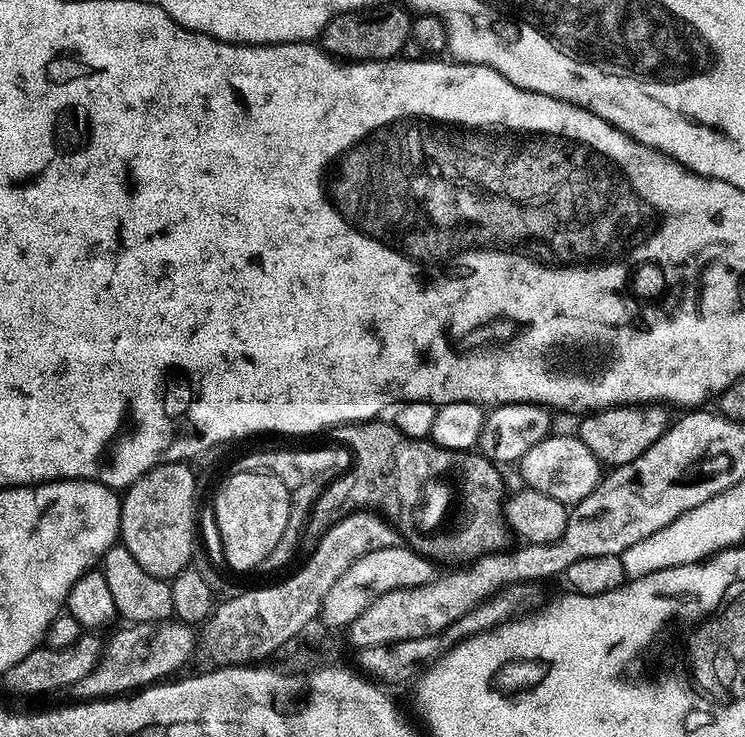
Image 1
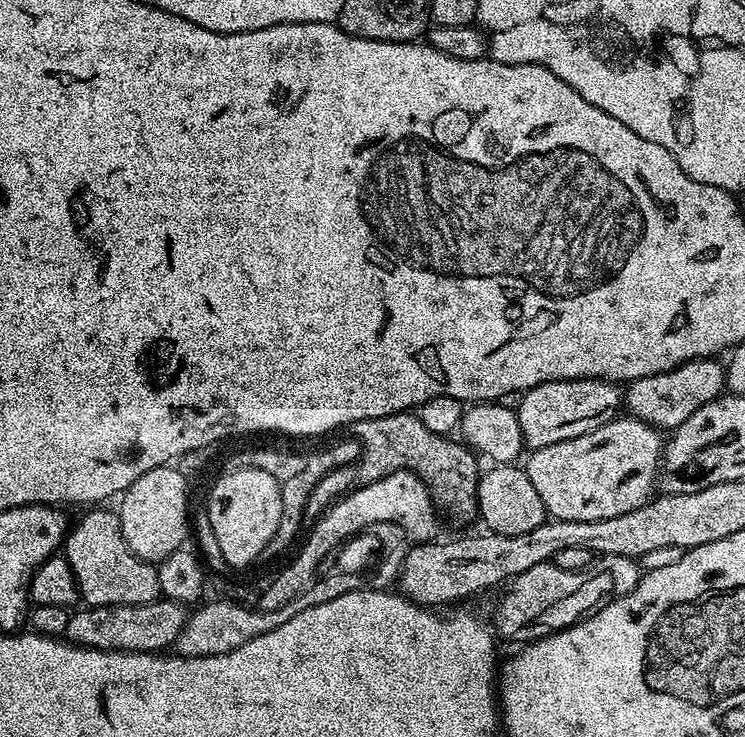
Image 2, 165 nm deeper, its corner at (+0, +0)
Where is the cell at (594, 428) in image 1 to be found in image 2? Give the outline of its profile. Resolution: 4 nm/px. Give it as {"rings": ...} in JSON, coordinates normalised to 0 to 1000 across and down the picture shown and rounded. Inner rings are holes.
{"rings":[[[961,486],[923,488],[898,505],[872,507],[867,513],[856,513],[842,522],[835,543],[842,558],[854,569],[875,577],[882,583],[905,583],[932,562],[948,545],[962,543],[973,531],[972,494]]]}

